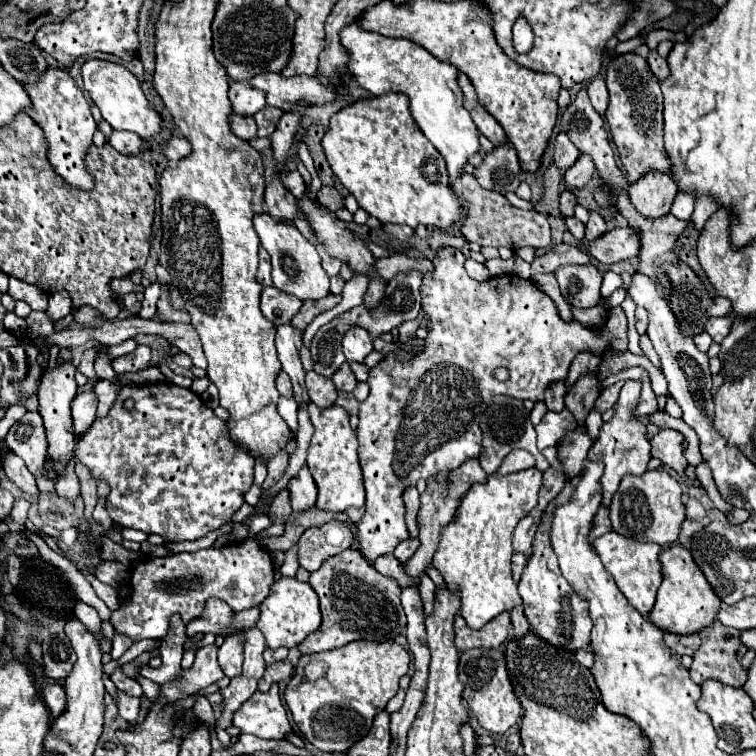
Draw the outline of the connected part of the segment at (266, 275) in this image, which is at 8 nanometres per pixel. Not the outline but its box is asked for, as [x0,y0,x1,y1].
[256,249,272,285]

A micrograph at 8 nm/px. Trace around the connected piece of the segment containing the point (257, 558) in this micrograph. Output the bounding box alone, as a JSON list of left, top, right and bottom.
[110,539,274,641]

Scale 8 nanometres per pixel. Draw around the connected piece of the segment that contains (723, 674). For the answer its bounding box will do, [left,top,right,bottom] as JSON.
[690,619,748,687]

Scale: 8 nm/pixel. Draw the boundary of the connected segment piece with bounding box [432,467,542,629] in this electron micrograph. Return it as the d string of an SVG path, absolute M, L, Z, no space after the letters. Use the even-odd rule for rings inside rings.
M536 467L508 475L488 475L484 485L472 485L468 489L450 525L440 531L432 565L442 573L450 589L460 591L460 613L472 629L480 629L496 615L522 605L510 569L510 557L514 553L512 533L518 521L536 505L540 485L542 473Z

